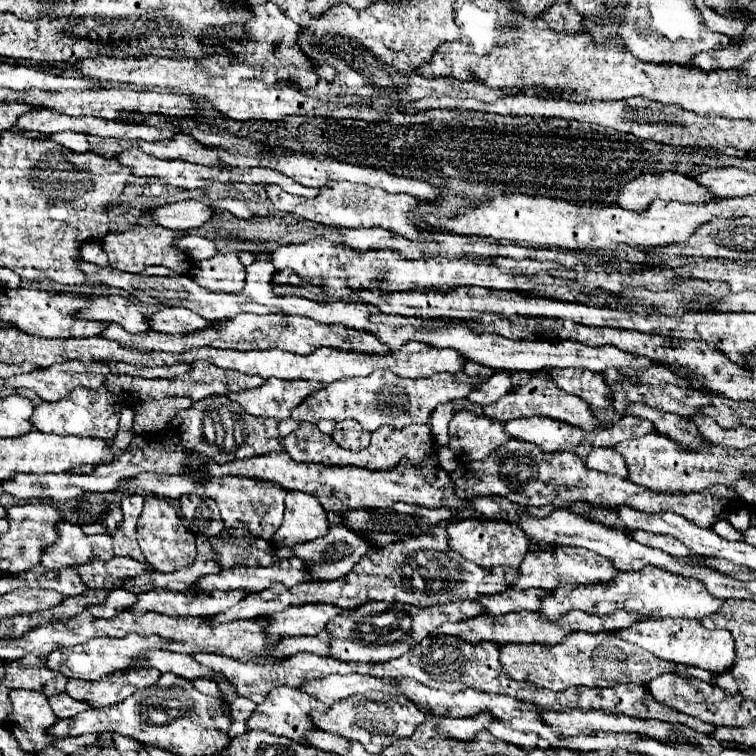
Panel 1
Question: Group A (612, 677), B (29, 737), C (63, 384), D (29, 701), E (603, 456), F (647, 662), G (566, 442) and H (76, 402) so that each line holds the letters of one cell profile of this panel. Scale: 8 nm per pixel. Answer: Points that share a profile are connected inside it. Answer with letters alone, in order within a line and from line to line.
A F
B D
C
E
G
H

